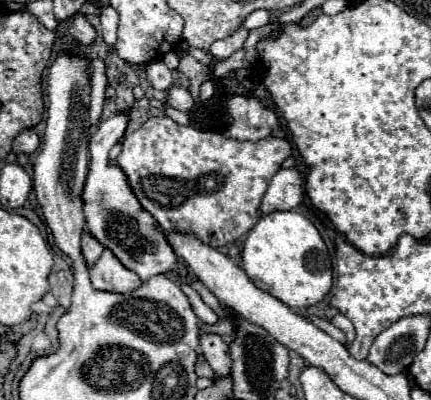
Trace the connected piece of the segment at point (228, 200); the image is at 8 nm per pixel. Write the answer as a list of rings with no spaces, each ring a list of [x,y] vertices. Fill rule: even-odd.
[[[153,117],[141,129],[123,137],[123,151],[117,165],[125,171],[133,193],[167,233],[193,233],[205,245],[221,249],[253,229],[259,221],[259,205],[271,177],[281,169],[281,163],[293,153],[287,139],[265,137],[261,141],[233,141],[216,131],[181,127],[169,117]]]

